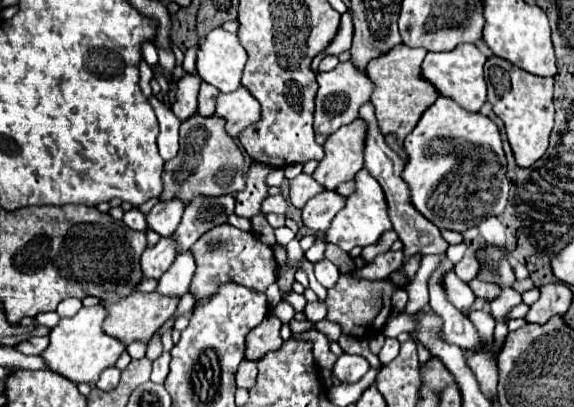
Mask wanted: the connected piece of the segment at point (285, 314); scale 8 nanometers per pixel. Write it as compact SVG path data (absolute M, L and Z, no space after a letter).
M281 300L281 302L279 302L279 306L275 308L275 316L277 316L283 324L287 324L287 322L295 316L295 308L293 308L289 302Z

